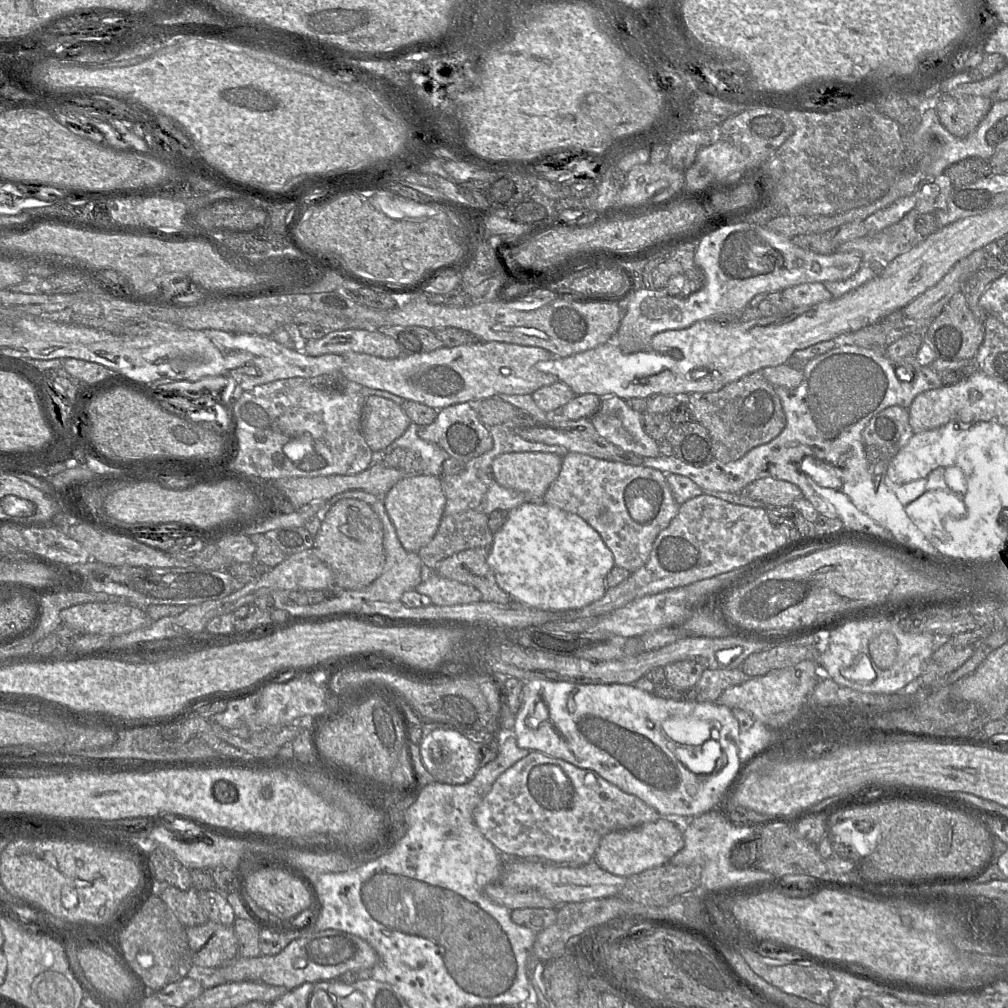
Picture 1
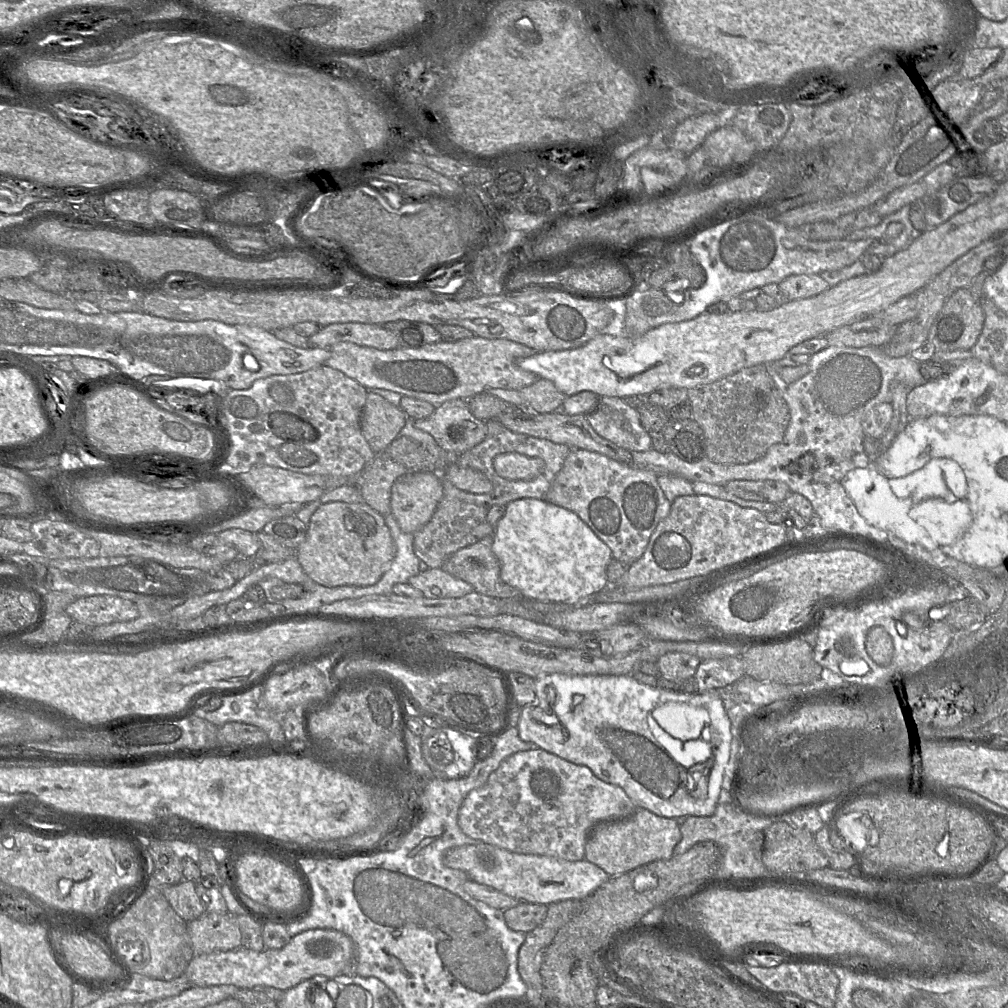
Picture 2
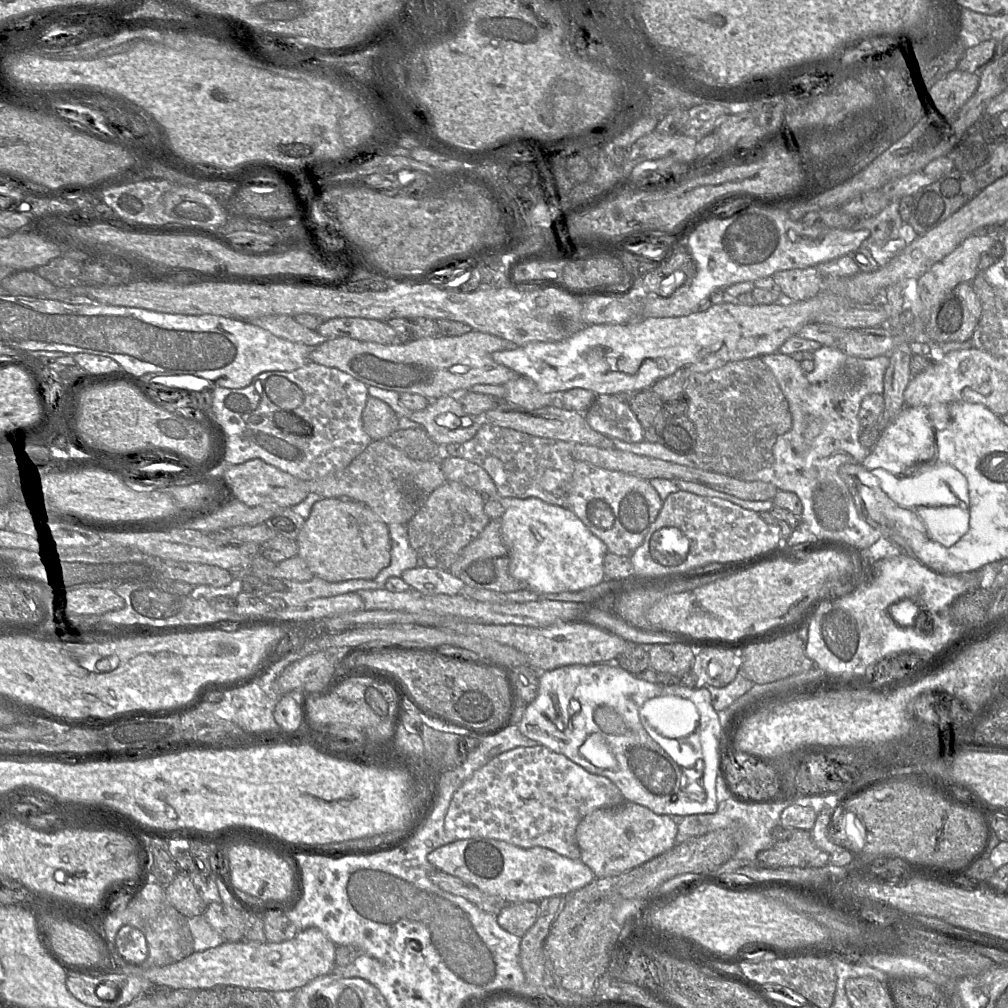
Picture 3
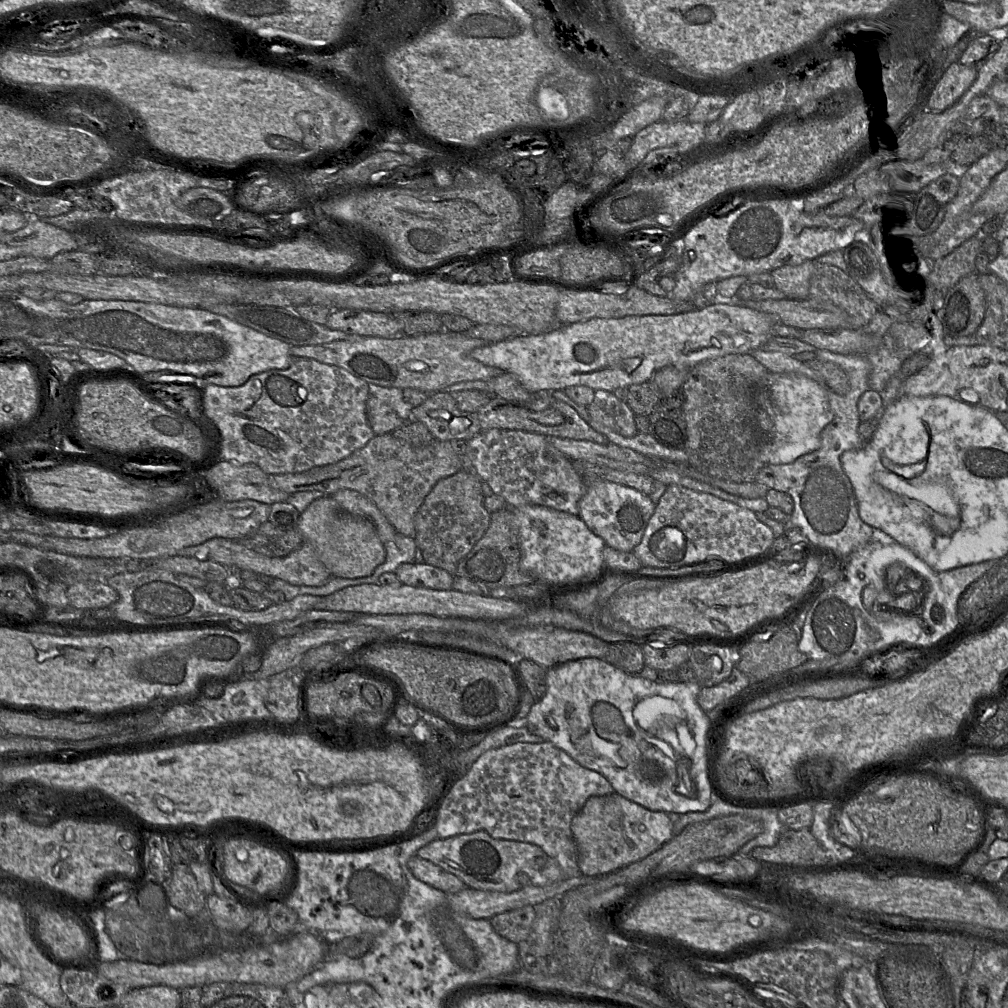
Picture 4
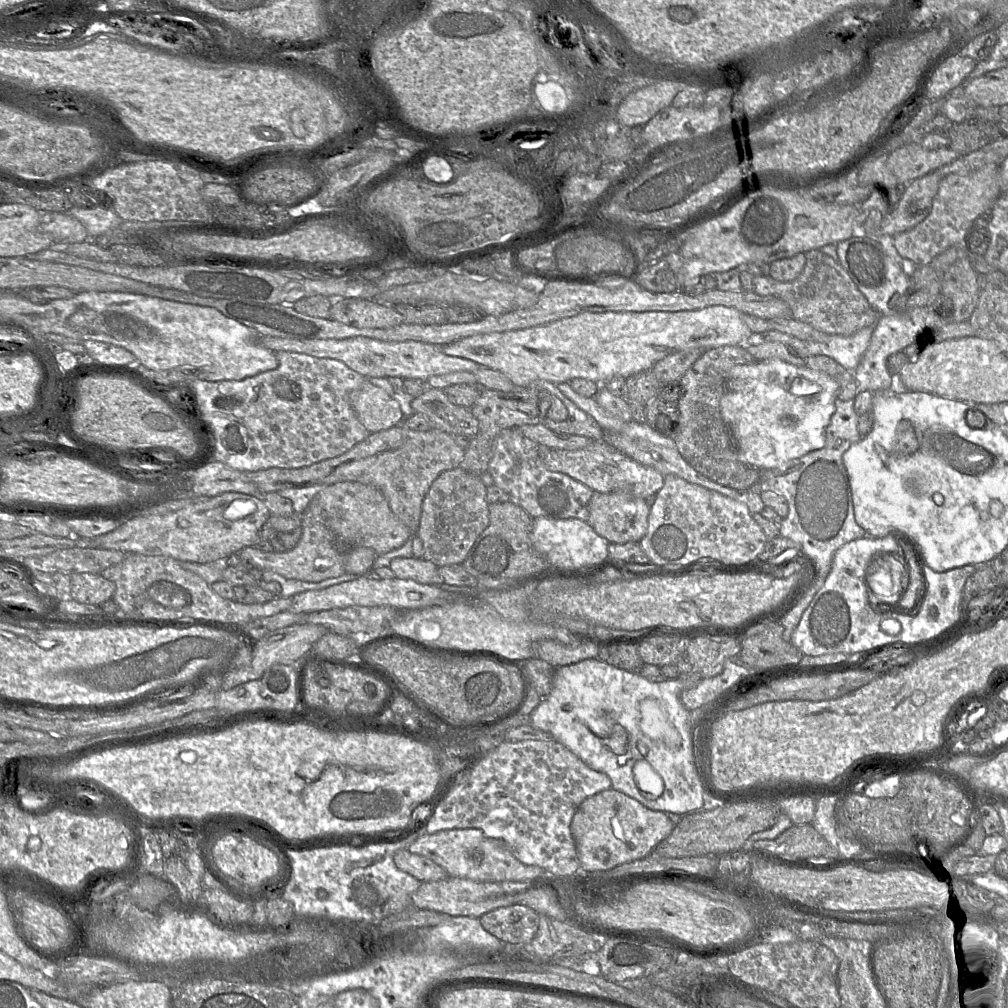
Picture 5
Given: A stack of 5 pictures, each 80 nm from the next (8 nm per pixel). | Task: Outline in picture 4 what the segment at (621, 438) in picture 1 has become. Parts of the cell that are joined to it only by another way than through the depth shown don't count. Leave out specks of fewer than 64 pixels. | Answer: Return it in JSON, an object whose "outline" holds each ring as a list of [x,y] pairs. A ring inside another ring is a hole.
{"outline":[[[596,390],[594,399],[587,408],[593,421],[624,437],[633,437],[638,433],[635,414],[625,401],[617,398],[612,392]]]}

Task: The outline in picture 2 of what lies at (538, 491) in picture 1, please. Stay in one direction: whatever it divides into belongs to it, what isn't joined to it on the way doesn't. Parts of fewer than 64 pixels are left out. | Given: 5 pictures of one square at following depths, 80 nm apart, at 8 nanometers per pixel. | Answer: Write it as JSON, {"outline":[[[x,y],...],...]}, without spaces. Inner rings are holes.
{"outline":[[[511,452],[497,455],[493,466],[496,473],[505,479],[532,480],[544,472],[545,462],[538,457]]]}

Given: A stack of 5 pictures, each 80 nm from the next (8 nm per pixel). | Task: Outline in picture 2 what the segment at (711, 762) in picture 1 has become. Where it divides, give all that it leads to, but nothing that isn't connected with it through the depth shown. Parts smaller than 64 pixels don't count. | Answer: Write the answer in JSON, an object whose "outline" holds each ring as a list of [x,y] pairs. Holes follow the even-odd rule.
{"outline":[[[651,713],[647,717],[647,722],[656,740],[686,769],[704,765],[712,758],[712,747],[709,742],[700,739],[689,741],[676,739],[659,726]]]}

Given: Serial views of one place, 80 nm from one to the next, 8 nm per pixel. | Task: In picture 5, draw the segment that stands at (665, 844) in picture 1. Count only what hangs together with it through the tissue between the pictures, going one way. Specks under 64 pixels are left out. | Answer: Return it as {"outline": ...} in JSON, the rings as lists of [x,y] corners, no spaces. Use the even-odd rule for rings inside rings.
{"outline":[[[613,788],[584,800],[571,820],[581,873],[600,873],[649,855],[673,831],[665,812],[648,809],[637,800]]]}

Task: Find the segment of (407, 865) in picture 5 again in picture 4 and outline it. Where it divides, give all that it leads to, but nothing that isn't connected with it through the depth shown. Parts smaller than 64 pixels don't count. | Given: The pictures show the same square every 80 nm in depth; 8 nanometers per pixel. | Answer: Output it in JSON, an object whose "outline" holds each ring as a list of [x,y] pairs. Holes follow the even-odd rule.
{"outline":[[[418,855],[409,859],[408,868],[418,880],[446,894],[454,894],[467,887],[467,885],[454,874],[445,871],[438,865]]]}

